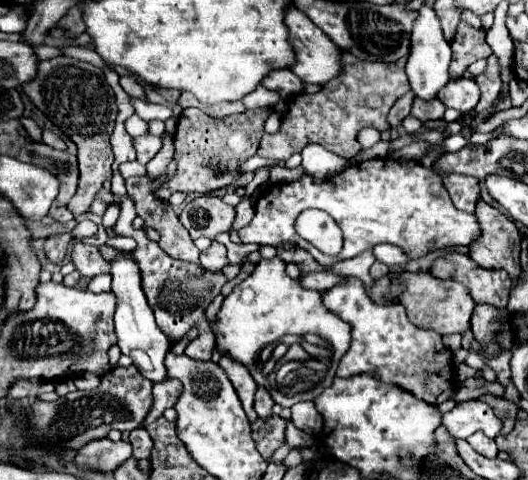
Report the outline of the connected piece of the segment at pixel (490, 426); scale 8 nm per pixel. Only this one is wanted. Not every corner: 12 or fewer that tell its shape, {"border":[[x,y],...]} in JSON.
{"border":[[480,400],[456,404],[442,424],[456,438],[496,438],[500,418]]}

